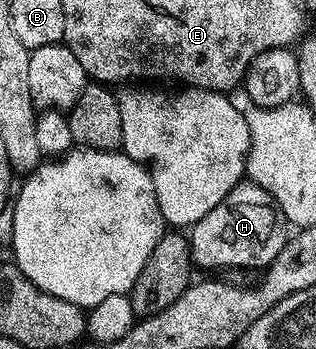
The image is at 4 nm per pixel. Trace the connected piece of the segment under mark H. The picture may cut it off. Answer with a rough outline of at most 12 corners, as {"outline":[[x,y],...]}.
{"outline":[[243,182],[188,232],[202,268],[265,269],[288,239]]}

